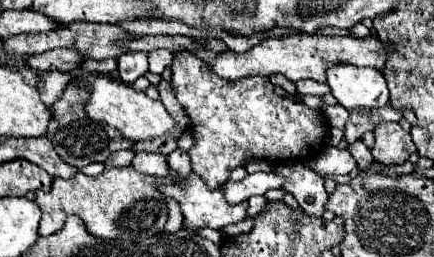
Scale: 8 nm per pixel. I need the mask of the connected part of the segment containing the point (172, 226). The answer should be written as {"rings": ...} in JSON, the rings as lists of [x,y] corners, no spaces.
{"rings":[[[168,199],[168,211],[170,211],[170,217],[168,217],[168,223],[164,227],[164,233],[176,233],[182,227],[182,213],[180,213],[178,203]]]}

